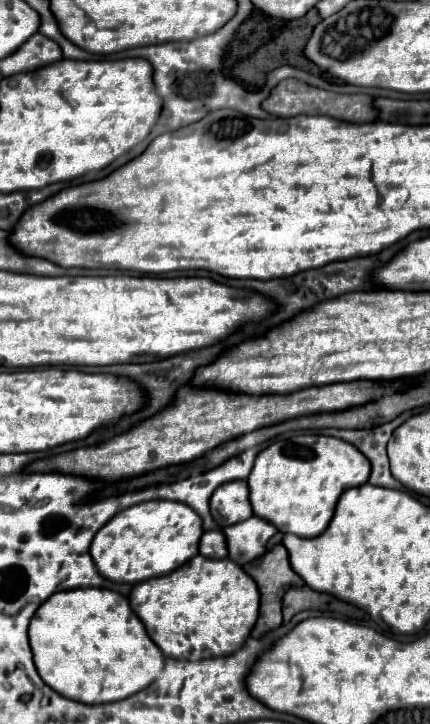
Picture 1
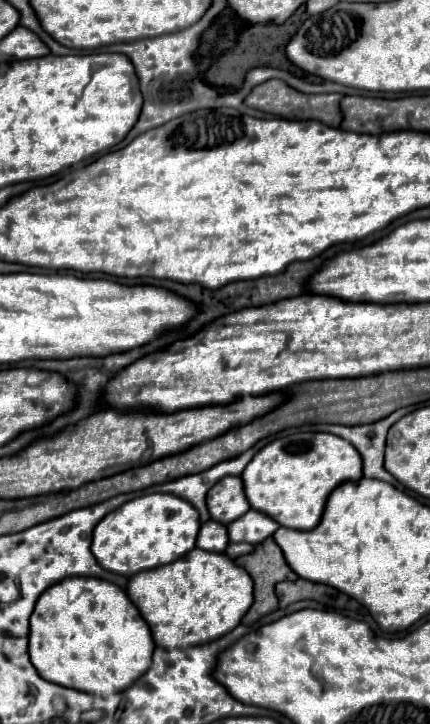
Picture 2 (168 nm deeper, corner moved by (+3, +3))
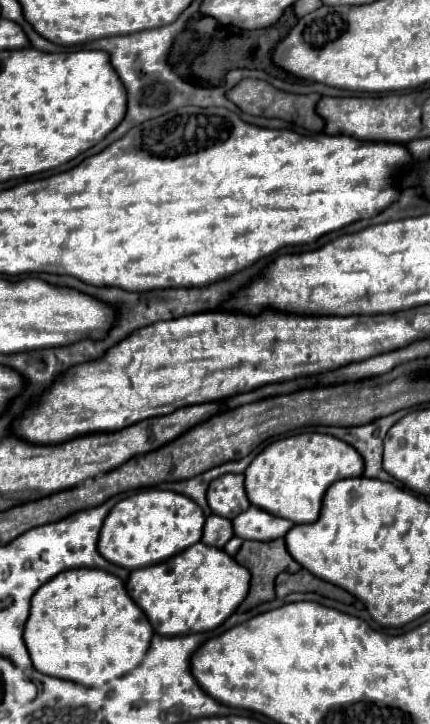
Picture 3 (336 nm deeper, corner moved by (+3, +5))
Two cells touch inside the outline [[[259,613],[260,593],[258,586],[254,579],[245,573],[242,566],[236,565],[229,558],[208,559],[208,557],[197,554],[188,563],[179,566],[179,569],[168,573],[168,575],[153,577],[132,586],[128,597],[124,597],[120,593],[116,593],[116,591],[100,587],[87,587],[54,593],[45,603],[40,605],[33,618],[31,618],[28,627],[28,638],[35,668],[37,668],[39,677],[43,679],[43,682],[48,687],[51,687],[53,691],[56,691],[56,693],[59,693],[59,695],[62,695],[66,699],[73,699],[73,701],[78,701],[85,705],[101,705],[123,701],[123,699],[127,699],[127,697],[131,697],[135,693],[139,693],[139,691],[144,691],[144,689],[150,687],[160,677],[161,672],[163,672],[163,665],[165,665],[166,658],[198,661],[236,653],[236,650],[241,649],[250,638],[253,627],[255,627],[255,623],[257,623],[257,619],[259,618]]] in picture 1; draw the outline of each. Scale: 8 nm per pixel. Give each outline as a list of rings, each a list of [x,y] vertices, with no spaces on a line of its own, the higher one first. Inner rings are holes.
[[[201,554],[168,575],[153,577],[132,586],[128,600],[132,611],[145,625],[149,638],[159,646],[164,657],[178,660],[198,661],[236,653],[250,638],[260,613],[258,586],[242,566],[229,558],[208,559]]]
[[[87,587],[54,593],[31,618],[28,638],[35,668],[43,682],[66,699],[85,705],[123,701],[144,691],[156,682],[165,665],[166,657],[149,638],[145,625],[132,611],[128,597],[106,588]]]

